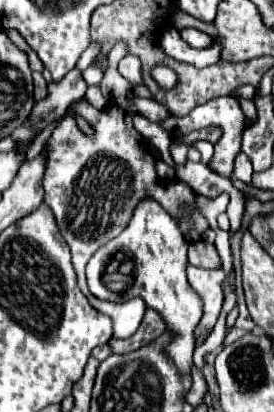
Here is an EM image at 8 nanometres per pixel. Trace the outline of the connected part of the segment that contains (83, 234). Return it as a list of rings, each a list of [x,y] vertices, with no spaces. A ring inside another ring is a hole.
[[[133,93],[113,99],[107,111],[95,111],[95,107],[91,107],[87,101],[79,99],[69,105],[65,117],[55,125],[51,137],[45,141],[41,151],[45,159],[45,205],[53,211],[57,227],[71,249],[79,289],[95,309],[101,309],[101,313],[113,317],[113,335],[119,339],[131,337],[137,331],[145,313],[145,301],[129,299],[127,303],[119,303],[119,311],[111,311],[109,301],[97,299],[87,289],[85,265],[89,257],[95,253],[95,249],[99,249],[99,245],[105,245],[111,237],[119,235],[127,227],[127,221],[131,219],[135,205],[145,195],[151,195],[155,201],[159,201],[177,219],[183,233],[187,225],[183,221],[181,203],[193,203],[193,195],[183,183],[171,181],[169,187],[169,183],[161,183],[157,179],[155,159],[149,153],[145,139],[134,127],[135,115],[142,115],[155,123],[159,123],[163,117],[169,117],[163,105],[151,99],[139,99]],[[77,117],[83,117],[89,123],[93,123],[93,137],[87,137],[79,131],[75,123]]]

